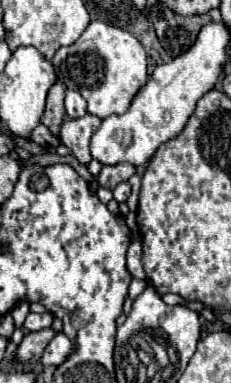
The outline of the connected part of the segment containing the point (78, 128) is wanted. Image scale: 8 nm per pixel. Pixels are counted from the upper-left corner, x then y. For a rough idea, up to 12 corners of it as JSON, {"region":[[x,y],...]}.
{"region":[[100,117],[66,119],[60,141],[82,165],[92,161],[88,145]]}

